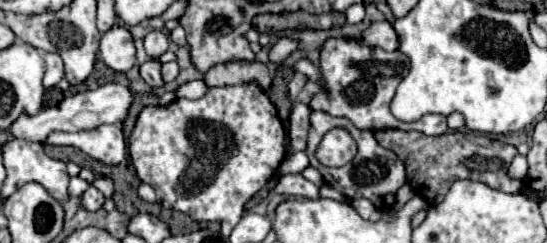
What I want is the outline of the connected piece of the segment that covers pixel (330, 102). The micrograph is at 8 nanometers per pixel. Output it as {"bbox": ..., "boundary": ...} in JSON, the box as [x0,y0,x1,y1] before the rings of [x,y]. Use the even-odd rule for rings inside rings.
{"bbox":[311,38,447,136],"boundary":[[[329,38],[323,48],[321,48],[321,74],[325,80],[325,90],[321,90],[317,96],[311,100],[313,110],[327,112],[331,116],[347,118],[351,120],[359,130],[417,130],[427,136],[439,136],[447,132],[447,122],[445,116],[441,114],[425,114],[417,122],[401,122],[389,112],[391,98],[399,86],[399,82],[407,76],[409,62],[407,56],[371,46],[359,46],[355,40],[347,38]]]}

